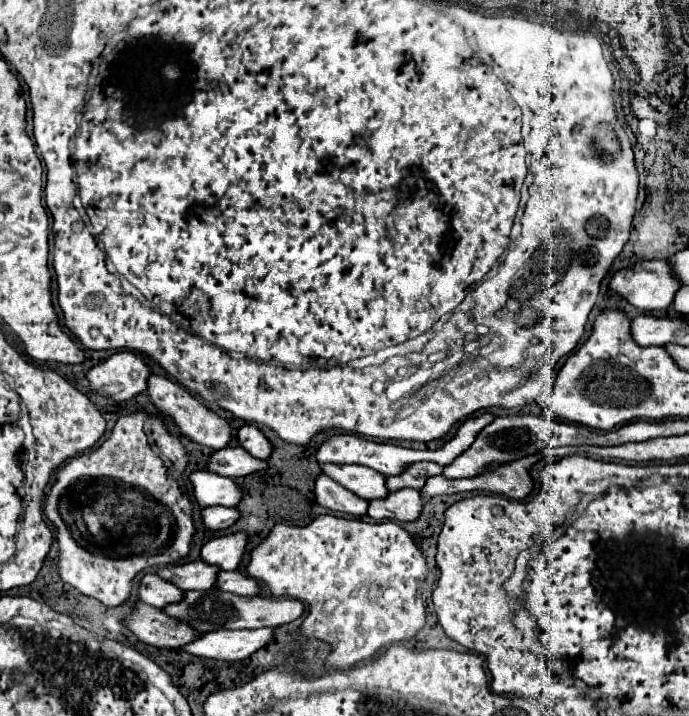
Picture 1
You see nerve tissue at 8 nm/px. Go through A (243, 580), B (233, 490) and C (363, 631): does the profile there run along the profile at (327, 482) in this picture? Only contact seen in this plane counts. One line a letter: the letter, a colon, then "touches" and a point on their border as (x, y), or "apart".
A: apart
B: apart
C: touches (347, 516)

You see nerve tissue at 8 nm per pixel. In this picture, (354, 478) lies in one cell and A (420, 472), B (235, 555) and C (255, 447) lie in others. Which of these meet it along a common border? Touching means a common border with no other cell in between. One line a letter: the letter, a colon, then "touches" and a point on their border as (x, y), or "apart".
A: touches (385, 484)
B: apart
C: apart

